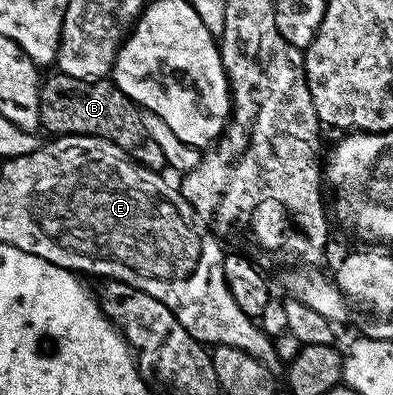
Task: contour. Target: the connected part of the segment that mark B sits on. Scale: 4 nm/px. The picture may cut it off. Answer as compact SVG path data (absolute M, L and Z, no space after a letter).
M53 73L43 80L40 89L40 127L53 136L93 135L114 141L137 163L159 172L165 166L162 151L142 123L141 108L108 79L79 79Z

